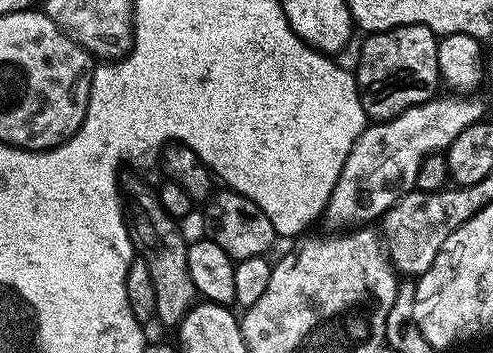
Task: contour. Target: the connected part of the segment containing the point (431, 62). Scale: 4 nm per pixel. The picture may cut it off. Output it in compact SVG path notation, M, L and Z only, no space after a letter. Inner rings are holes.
M411 24L390 30L379 30L368 35L357 58L357 91L365 109L366 119L394 118L407 108L428 102L438 93L441 82L437 59L438 35L431 28Z

